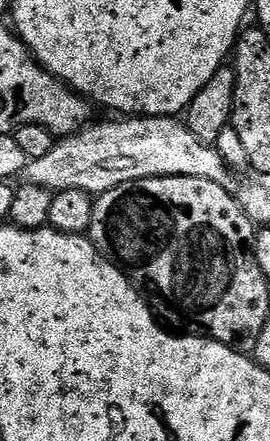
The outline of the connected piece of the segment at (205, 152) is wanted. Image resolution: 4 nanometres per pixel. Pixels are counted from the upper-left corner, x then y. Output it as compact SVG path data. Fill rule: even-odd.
M129 116L117 121L121 122L90 124L79 134L54 141L47 156L34 158L26 166L24 181L54 192L82 190L100 196L119 184L178 174L211 180L211 184L219 184L228 191L234 189L234 171L229 169L216 145L198 140L184 121L173 116Z

